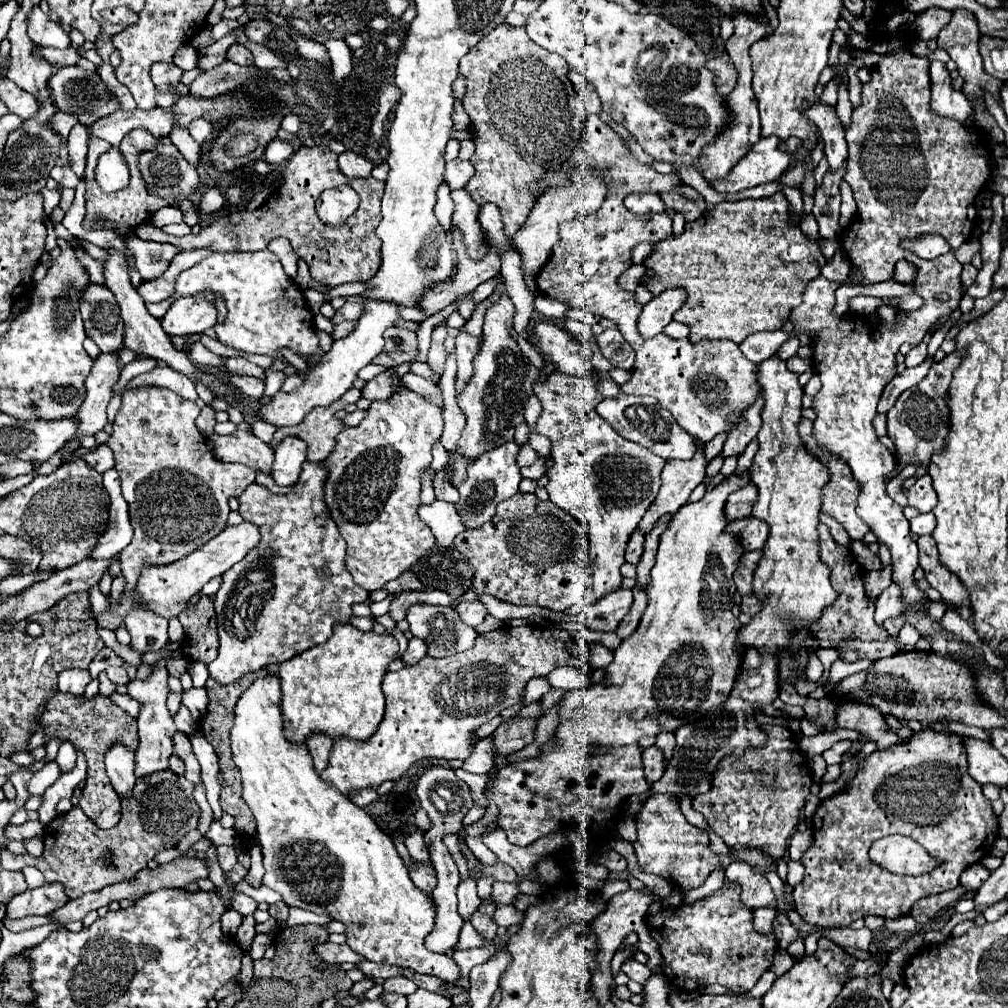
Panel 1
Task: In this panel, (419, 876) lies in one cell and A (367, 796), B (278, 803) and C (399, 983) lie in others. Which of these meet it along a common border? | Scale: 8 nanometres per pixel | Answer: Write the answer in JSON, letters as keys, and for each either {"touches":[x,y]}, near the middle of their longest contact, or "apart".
{"A":"apart","B":{"touches":[415,884]},"C":"apart"}

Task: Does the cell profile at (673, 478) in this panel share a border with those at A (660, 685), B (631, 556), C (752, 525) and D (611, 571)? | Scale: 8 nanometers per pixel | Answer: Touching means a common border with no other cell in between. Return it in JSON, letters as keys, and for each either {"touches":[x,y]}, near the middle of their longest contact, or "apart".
{"A":{"touches":[679,508]},"B":{"touches":[641,531]},"C":"apart","D":{"touches":[656,495]}}

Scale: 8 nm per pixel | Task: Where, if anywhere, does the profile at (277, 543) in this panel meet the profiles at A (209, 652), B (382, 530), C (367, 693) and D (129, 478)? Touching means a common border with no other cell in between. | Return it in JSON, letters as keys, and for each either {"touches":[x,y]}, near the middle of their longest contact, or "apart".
{"A":{"touches":[217,630]},"B":{"touches":[338,531]},"C":{"touches":[314,645]},"D":{"touches":[245,488]}}

